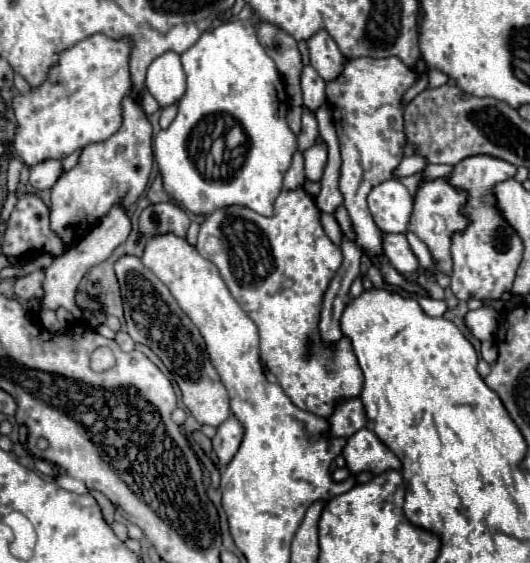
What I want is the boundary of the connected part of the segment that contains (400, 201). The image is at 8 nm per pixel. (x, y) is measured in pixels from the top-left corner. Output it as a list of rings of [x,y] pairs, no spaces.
[[[397,178],[375,186],[367,196],[367,204],[375,224],[385,234],[399,234],[407,230],[413,212],[413,198]]]

